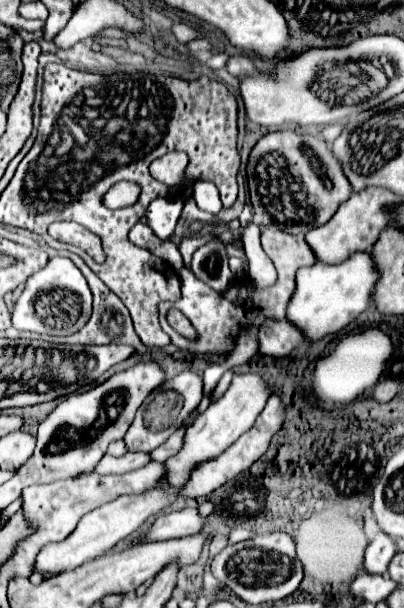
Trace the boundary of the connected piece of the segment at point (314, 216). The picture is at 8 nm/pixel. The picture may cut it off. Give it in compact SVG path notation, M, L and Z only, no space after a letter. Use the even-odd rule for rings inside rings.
M270 132L264 134L252 148L246 168L248 178L248 192L254 206L254 216L266 226L266 228L280 228L288 234L306 234L312 228L318 228L326 224L338 206L350 198L352 186L348 184L348 178L344 176L340 168L340 160L332 156L330 146L308 134L296 134L296 132Z

